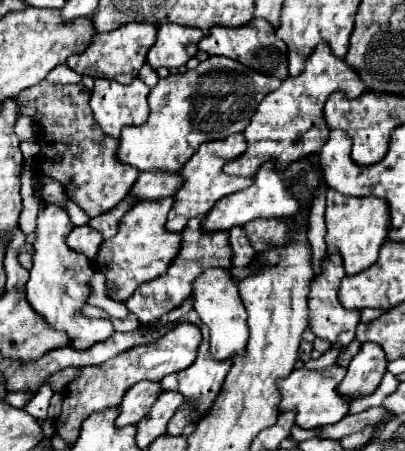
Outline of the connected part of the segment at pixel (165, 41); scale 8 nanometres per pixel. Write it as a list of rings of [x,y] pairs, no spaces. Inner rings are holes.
[[[161,23],[157,27],[157,41],[147,53],[147,65],[159,67],[181,67],[197,53],[197,43],[203,31],[197,27],[183,27],[177,23]]]

